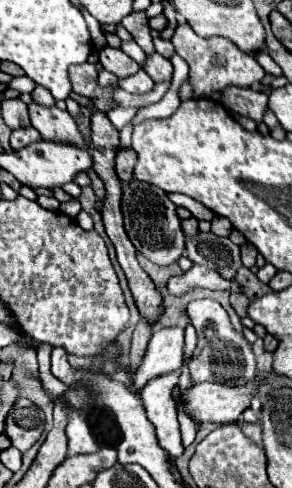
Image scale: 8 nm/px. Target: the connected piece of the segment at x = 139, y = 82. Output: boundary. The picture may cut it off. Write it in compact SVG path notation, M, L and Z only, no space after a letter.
M141 69L139 73L127 77L127 79L121 79L119 85L127 91L127 93L133 93L133 95L143 95L143 93L149 93L153 89L153 81L151 77Z

